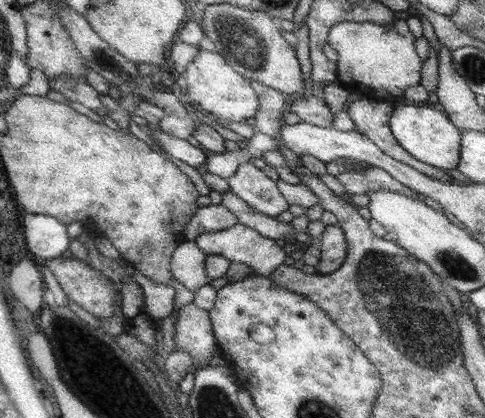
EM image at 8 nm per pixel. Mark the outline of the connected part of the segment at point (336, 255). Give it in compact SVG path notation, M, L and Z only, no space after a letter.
M326 225L319 240L321 258L317 264L317 274L334 272L342 266L347 257L347 240L340 225Z

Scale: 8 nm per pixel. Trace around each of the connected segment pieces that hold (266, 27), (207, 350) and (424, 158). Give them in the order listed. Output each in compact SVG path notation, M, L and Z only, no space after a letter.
M227 3L207 5L202 13L203 30L214 43L215 51L222 54L231 66L236 66L239 73L246 75L248 80L262 82L283 95L294 94L300 99L304 92L304 76L300 68L300 62L296 56L296 50L284 40L280 30L276 28L272 16L262 10L244 10L243 7L229 6Z
M194 302L180 307L175 322L176 348L192 355L189 371L194 374L216 356L216 338L211 315Z
M428 104L402 105L395 107L392 113L390 125L392 134L408 153L420 162L428 163L430 166L439 167L442 170L448 168L456 169L462 160L462 138L463 134L455 123L450 122L446 112L438 112L430 108Z

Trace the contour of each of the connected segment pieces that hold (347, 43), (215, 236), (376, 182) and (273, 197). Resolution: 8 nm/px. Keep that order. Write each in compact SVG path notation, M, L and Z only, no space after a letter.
M394 18L392 26L380 26L376 22L364 22L360 28L352 28L356 24L350 24L348 21L339 22L330 29L328 33L328 43L340 58L337 61L337 78L351 92L359 94L362 98L368 98L376 101L396 101L404 97L404 90L408 86L418 86L422 76L422 59L416 51L415 43L418 38L408 30L406 20L400 22L400 18Z
M236 224L223 231L202 233L198 238L193 240L198 248L206 254L224 255L230 262L248 263L252 267L253 274L269 277L278 266L282 265L286 252L276 246L276 242L270 238L262 236L252 228L248 228L243 224Z
M370 167L361 172L347 169L346 172L335 177L342 183L346 196L377 192L381 190L380 188L384 188L383 190L395 191L396 193L406 195L407 198L420 201L419 194L398 182L392 175L380 167Z
M252 163L240 164L228 182L229 190L239 195L257 212L271 217L281 217L288 212L288 202L280 193L276 181Z

